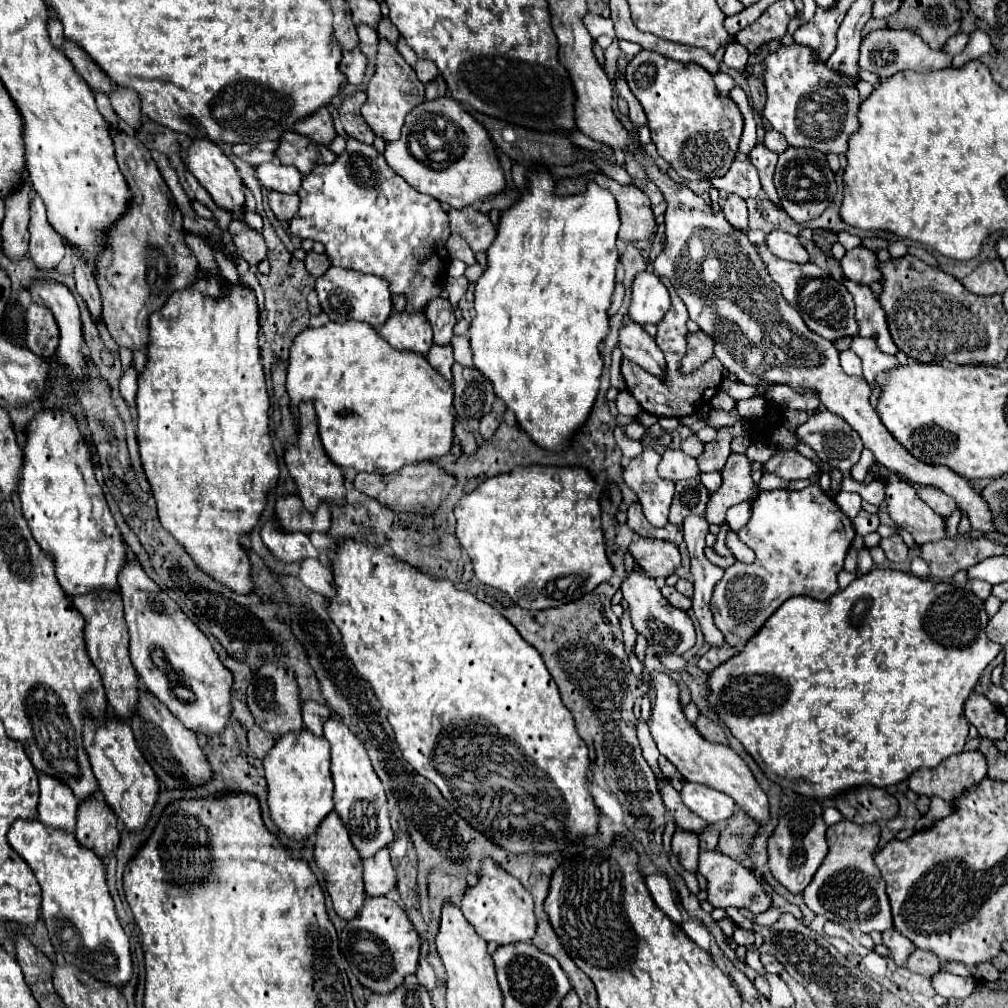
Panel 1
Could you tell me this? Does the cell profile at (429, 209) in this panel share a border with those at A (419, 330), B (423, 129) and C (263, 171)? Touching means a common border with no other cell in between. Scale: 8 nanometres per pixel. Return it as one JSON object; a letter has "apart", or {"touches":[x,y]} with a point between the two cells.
{"A":{"touches":[413,313]},"B":{"touches":[408,182]},"C":{"touches":[299,185]}}

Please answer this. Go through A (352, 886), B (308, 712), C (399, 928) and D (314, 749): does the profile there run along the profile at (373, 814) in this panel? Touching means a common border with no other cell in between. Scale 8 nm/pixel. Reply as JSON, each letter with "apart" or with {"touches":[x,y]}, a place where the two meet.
{"A":{"touches":[348,834]},"B":{"touches":[323,723]},"C":"apart","D":{"touches":[329,770]}}

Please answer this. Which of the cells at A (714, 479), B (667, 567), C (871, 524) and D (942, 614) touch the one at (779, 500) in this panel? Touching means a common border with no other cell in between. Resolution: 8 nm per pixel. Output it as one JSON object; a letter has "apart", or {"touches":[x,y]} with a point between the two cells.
{"A":"apart","B":"apart","C":{"touches":[853,527]},"D":{"touches":[782,604]}}

